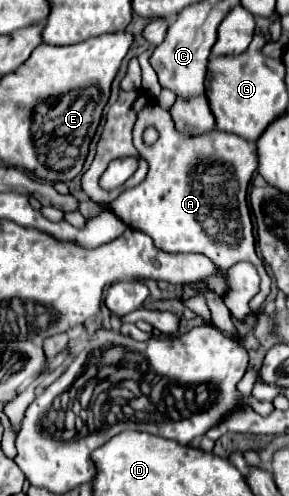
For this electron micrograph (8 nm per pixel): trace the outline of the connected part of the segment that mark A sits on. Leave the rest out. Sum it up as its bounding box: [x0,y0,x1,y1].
[110,104,270,310]

